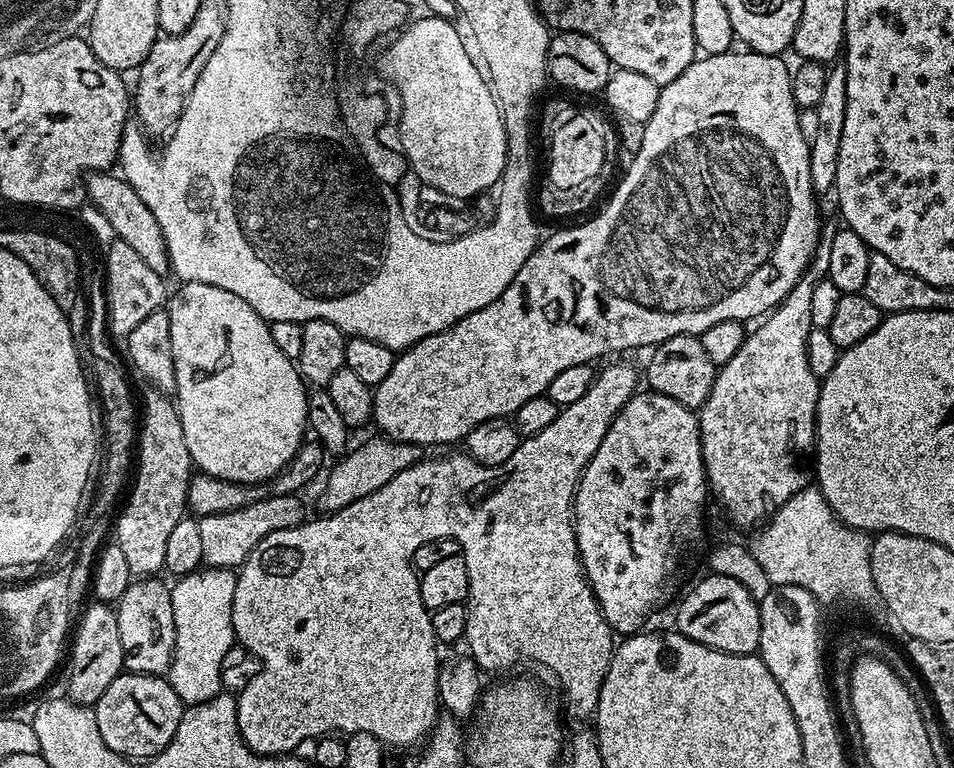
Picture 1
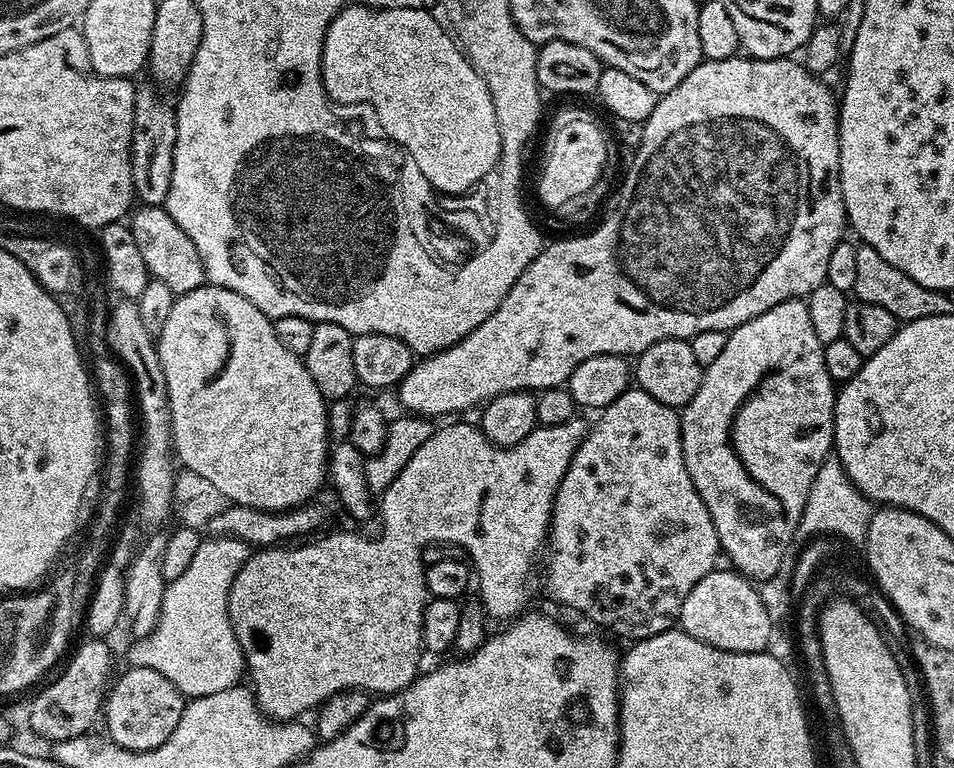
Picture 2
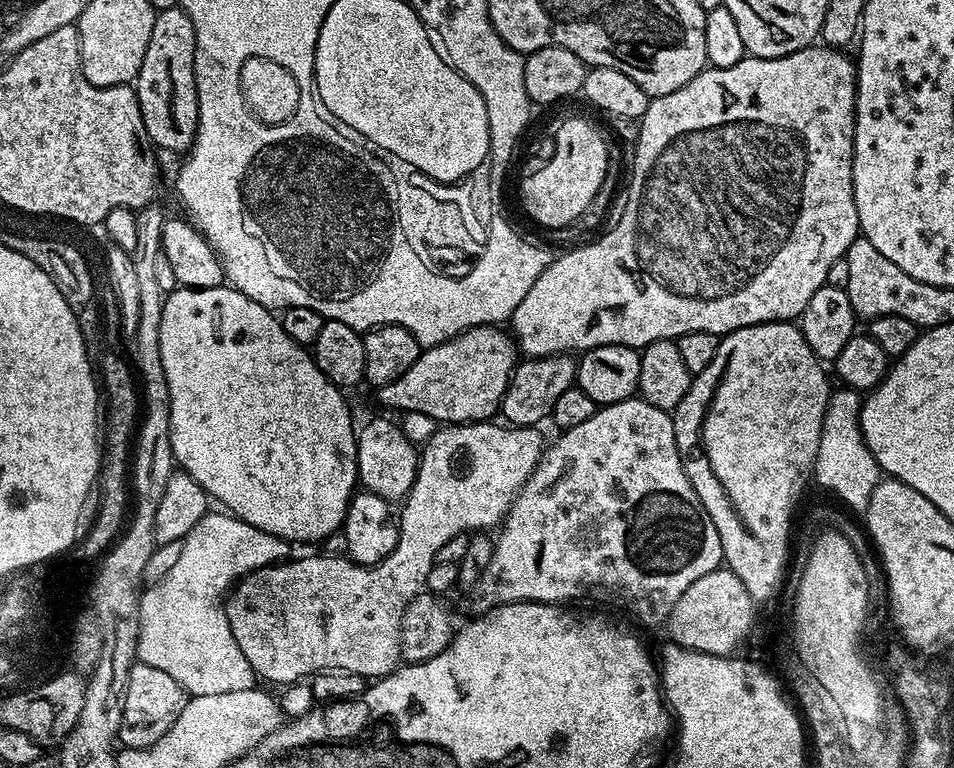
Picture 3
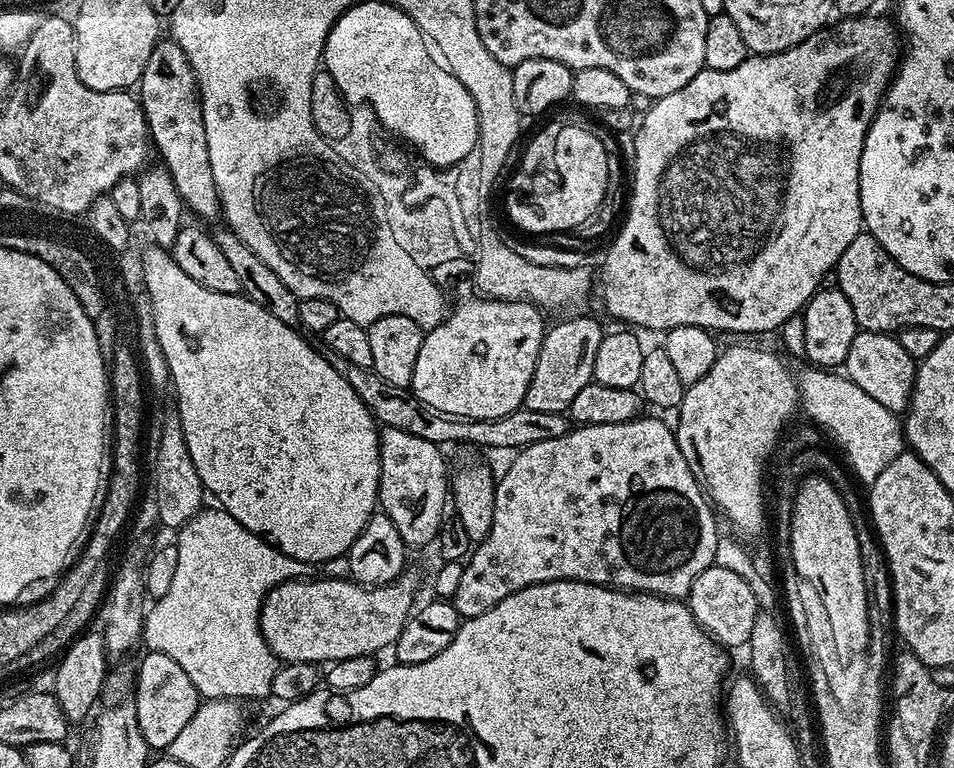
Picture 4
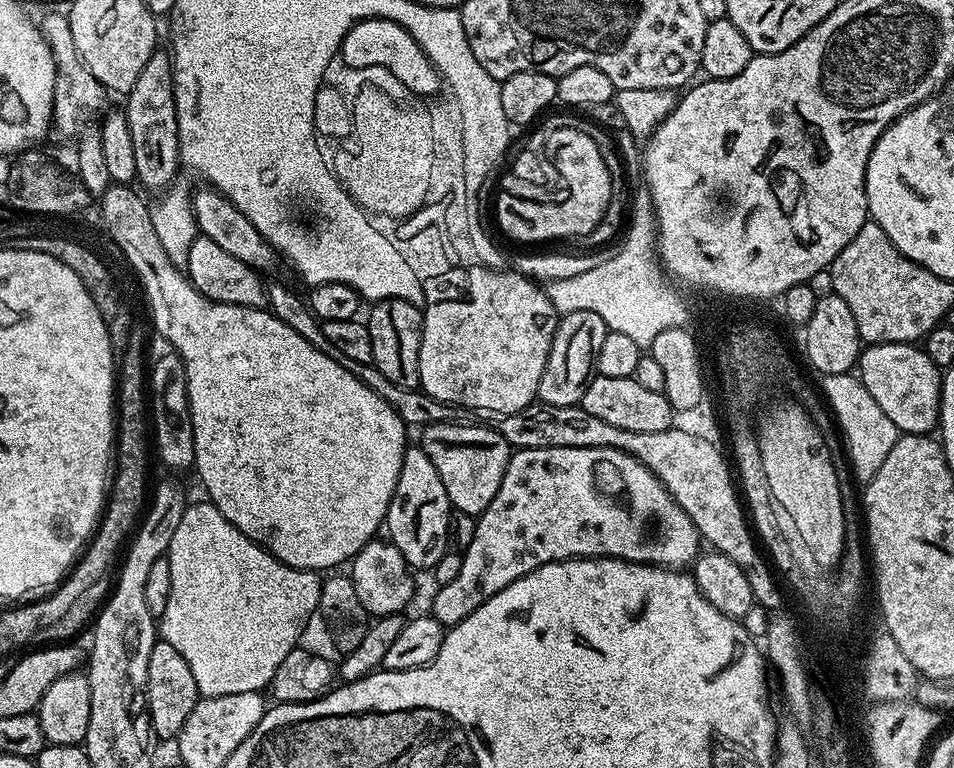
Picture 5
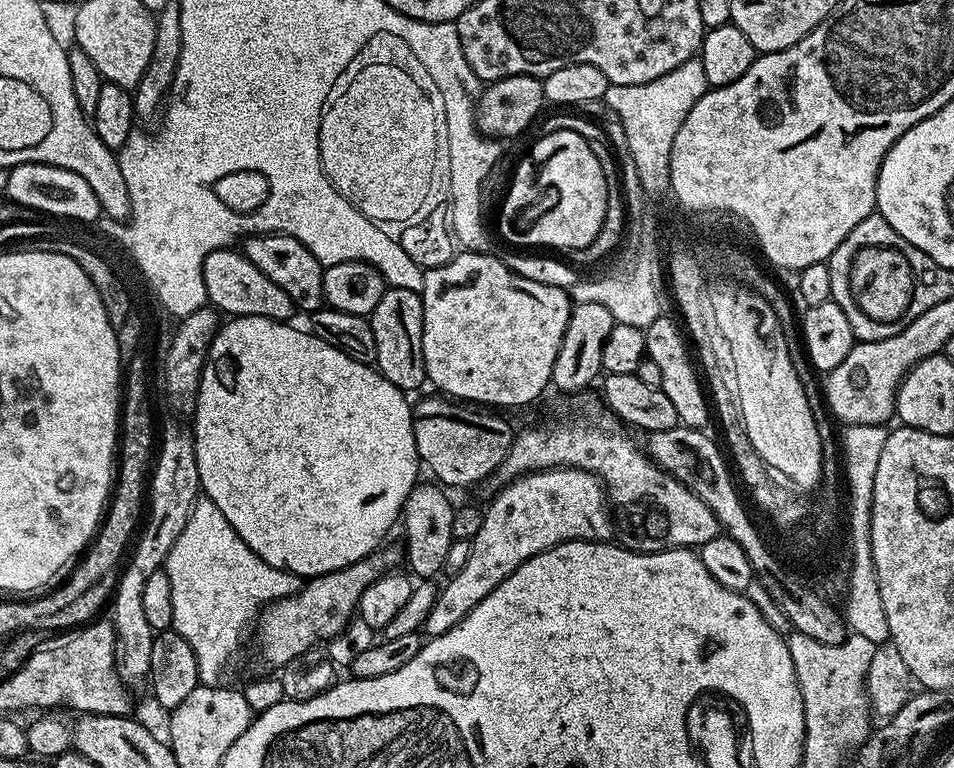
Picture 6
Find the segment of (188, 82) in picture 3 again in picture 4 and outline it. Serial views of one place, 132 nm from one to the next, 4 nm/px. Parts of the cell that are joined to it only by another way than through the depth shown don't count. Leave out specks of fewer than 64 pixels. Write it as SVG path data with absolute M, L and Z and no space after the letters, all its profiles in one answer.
M171 38L161 39L150 54L150 62L146 62L146 70L142 70L142 78L138 85L138 99L144 109L144 121L148 124L148 135L151 143L160 151L164 159L162 168L173 180L177 193L180 195L183 207L201 216L204 220L219 221L222 216L220 194L216 191L214 174L210 170L210 146L206 146L206 126L202 118L200 105L200 90L196 86L196 75L186 58L186 54Z

